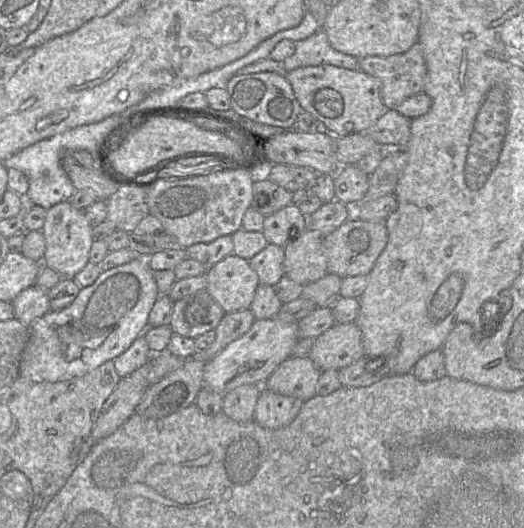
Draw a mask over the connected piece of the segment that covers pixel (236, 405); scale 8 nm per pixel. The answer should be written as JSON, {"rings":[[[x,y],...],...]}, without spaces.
{"rings":[[[242,385],[223,395],[222,412],[230,419],[247,423],[254,420],[254,411],[261,385]]]}

